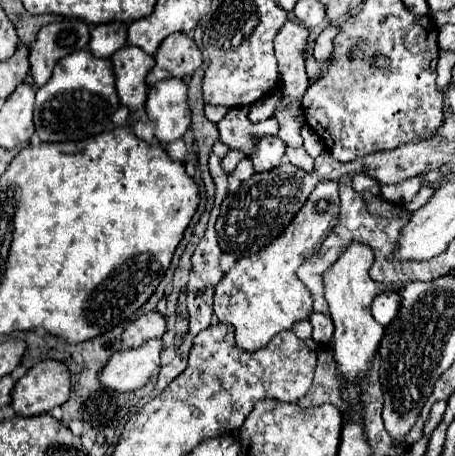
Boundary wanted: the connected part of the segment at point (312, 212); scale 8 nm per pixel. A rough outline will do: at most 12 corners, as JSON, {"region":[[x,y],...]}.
{"region":[[317,183],[273,243],[237,259],[215,315],[245,351],[313,313],[295,271],[339,217]]}

